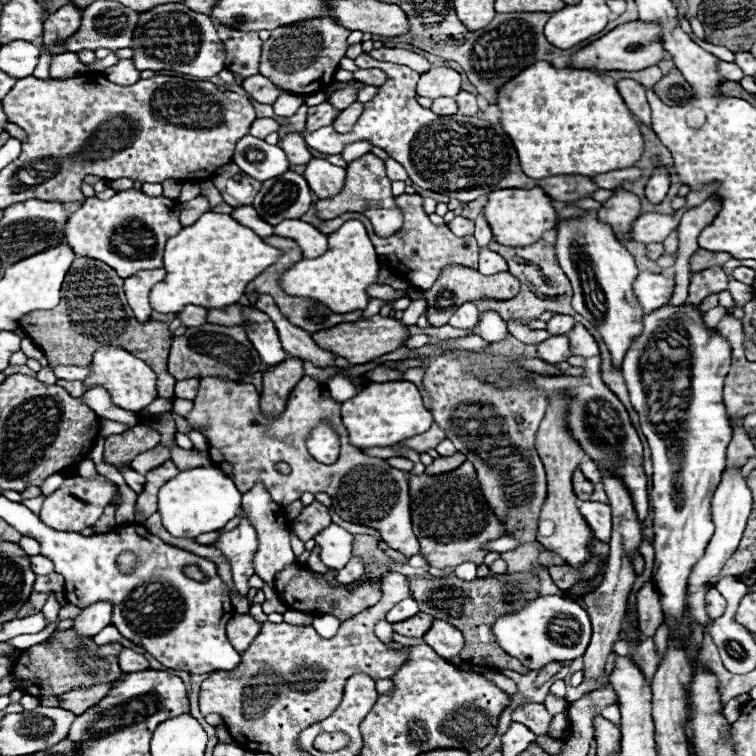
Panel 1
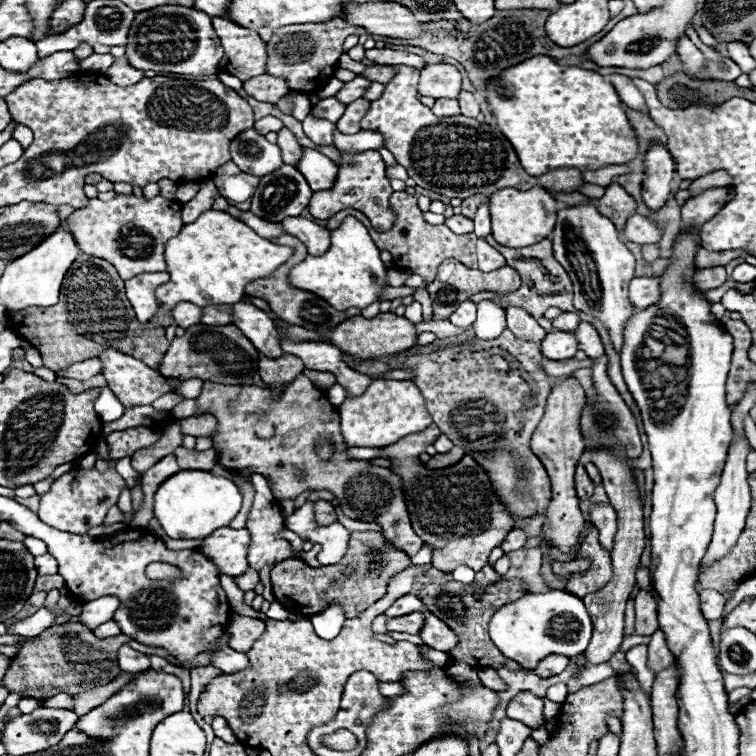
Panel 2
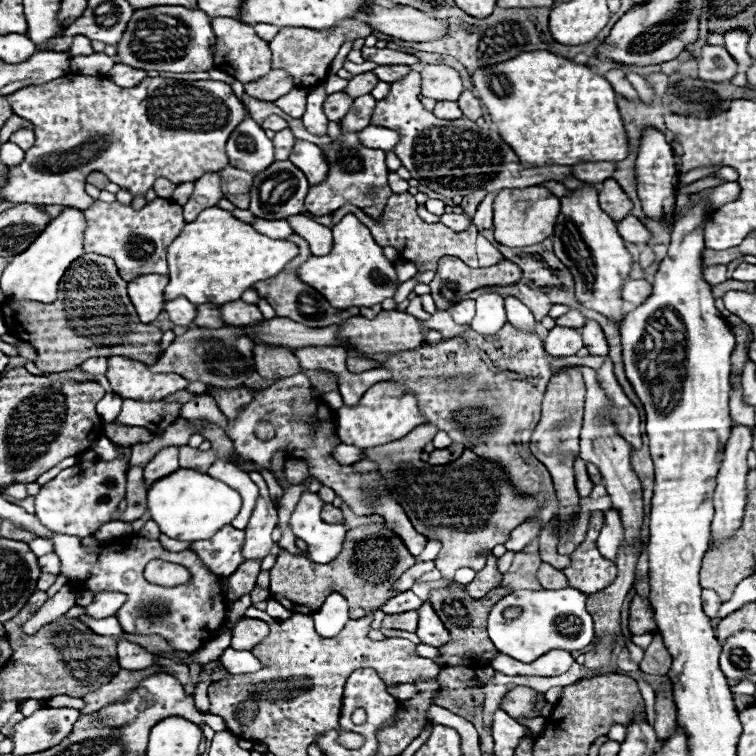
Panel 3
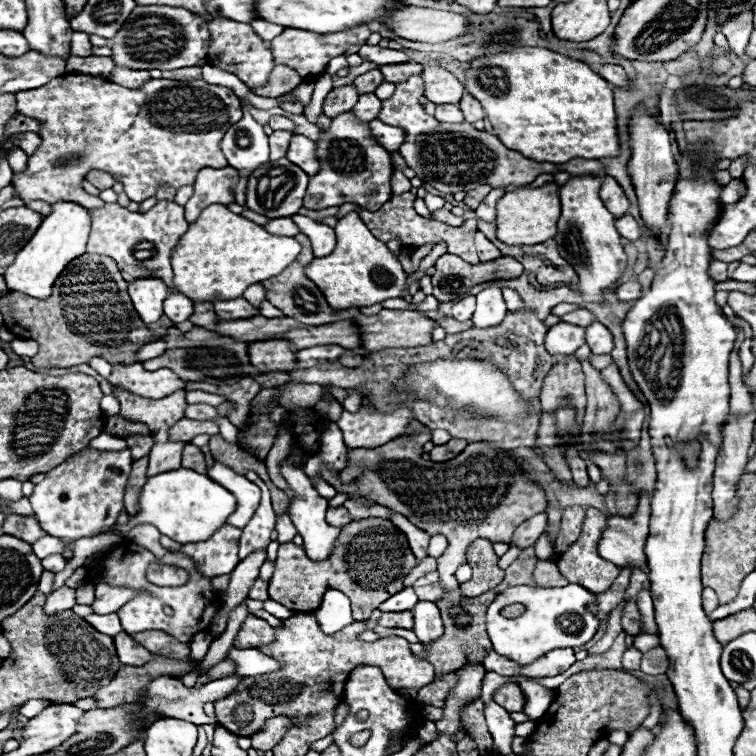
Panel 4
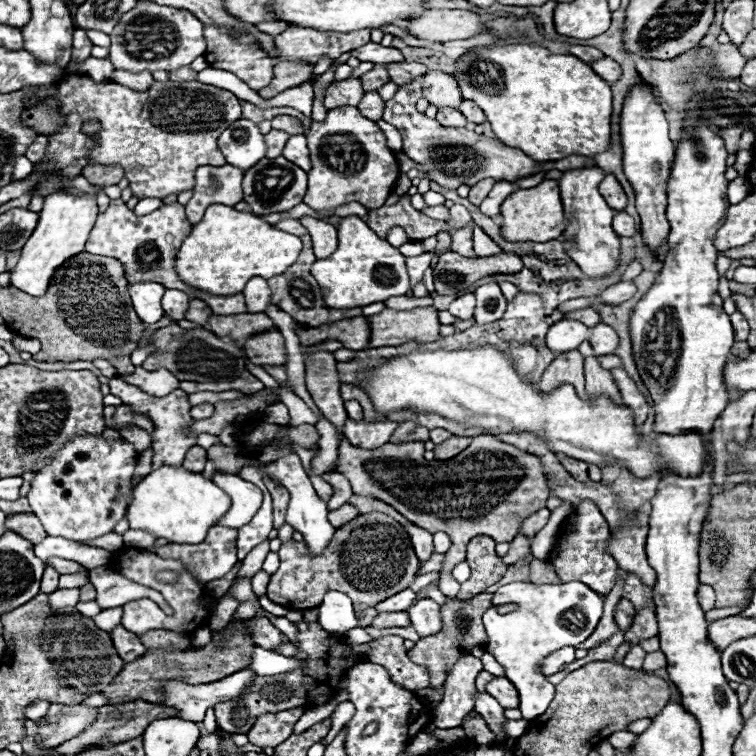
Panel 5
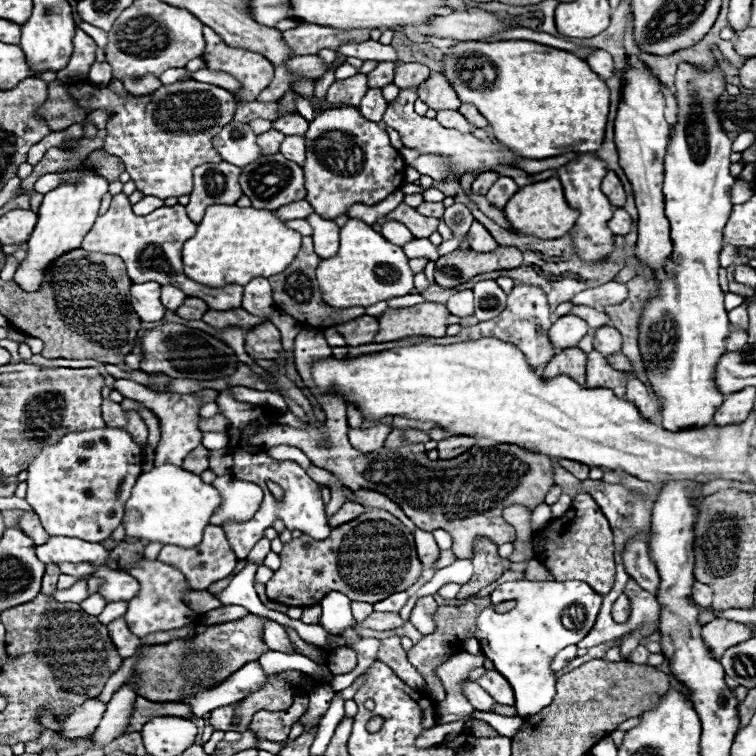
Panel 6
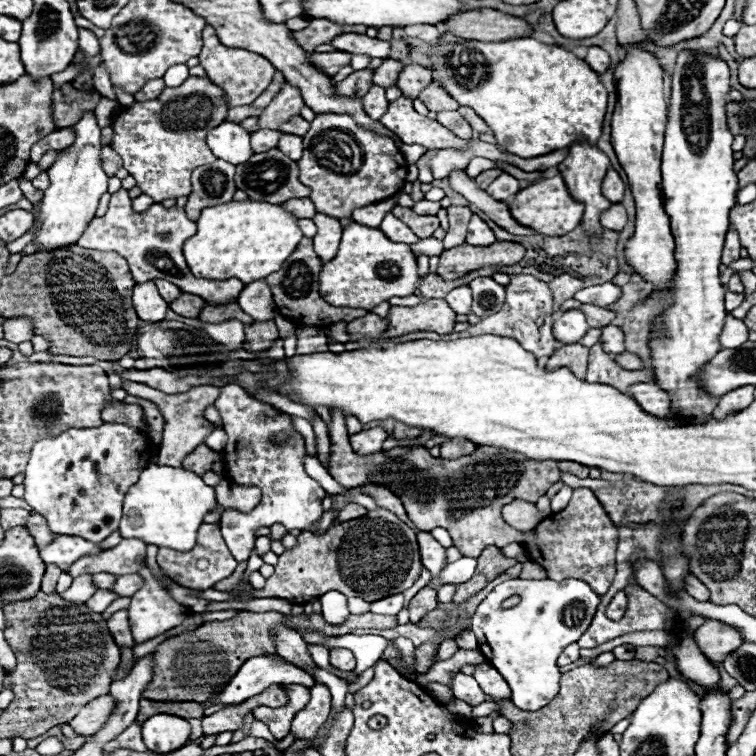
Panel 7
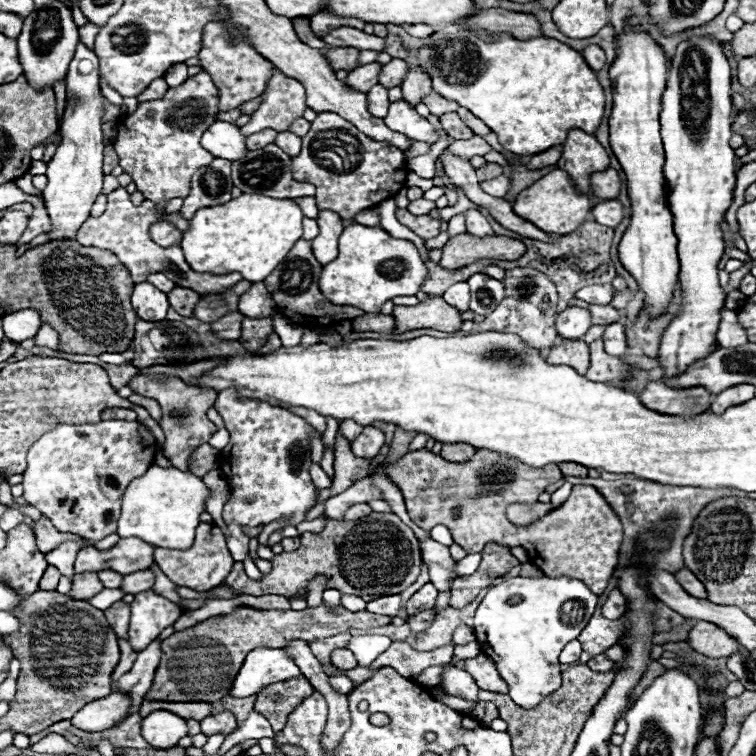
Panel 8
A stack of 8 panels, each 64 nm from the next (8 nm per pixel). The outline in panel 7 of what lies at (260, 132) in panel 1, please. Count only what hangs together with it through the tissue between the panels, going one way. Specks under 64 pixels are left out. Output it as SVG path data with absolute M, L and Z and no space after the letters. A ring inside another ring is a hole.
M294 116L290 122L282 124L280 132L284 134L296 134L296 136L304 136L304 132L308 132L308 122L302 116Z

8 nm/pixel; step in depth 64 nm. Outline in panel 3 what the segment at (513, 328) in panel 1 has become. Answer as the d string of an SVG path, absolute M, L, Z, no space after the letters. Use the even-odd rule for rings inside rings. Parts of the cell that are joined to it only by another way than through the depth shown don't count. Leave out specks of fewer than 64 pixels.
M506 296L506 312L508 312L508 320L514 322L516 328L524 328L524 330L534 330L538 332L540 330L540 324L534 320L532 312L514 296Z

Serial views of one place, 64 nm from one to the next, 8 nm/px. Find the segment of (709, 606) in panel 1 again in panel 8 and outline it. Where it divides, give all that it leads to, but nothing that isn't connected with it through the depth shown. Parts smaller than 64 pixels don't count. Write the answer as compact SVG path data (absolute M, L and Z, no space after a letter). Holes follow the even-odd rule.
M682 568L676 572L676 580L682 584L682 588L690 594L690 596L696 596L696 598L706 598L706 588L700 580L696 580L696 576L688 570L688 568Z

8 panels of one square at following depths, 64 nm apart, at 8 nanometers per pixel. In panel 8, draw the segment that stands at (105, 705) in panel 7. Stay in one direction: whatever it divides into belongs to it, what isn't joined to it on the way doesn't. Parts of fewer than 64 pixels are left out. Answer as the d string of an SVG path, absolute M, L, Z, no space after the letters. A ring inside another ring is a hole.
M112 692L106 698L94 700L80 708L72 718L72 724L86 732L104 732L120 724L132 708L132 698L124 692Z

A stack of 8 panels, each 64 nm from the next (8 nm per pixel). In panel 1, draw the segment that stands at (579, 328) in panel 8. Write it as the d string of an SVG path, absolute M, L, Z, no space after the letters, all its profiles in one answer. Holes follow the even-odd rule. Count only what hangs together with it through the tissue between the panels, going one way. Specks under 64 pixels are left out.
M556 334L550 336L548 340L544 340L542 344L538 344L538 356L542 360L546 360L548 364L558 364L564 362L572 356L570 352L570 340L566 334Z

